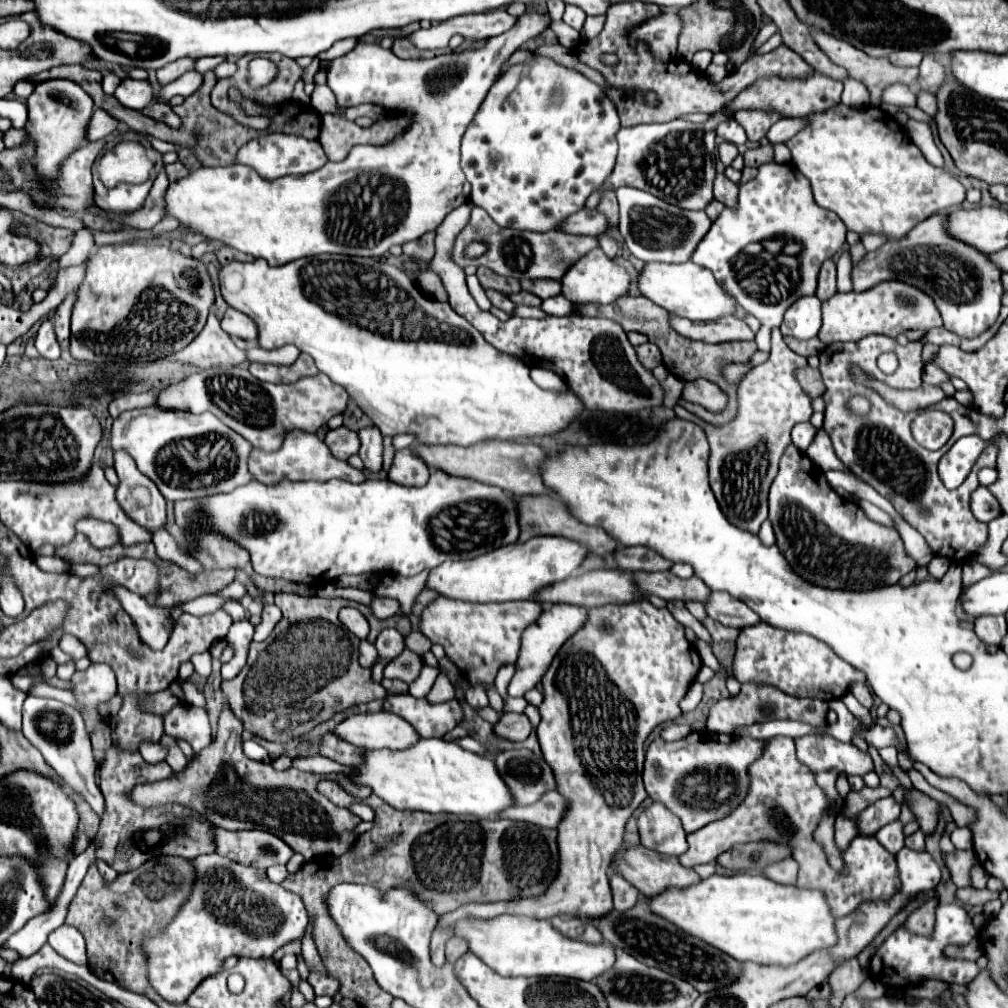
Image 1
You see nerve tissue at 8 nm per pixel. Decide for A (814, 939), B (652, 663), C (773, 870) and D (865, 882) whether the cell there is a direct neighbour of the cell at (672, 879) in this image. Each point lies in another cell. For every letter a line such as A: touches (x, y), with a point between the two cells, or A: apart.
A: touches (675, 889)
B: touches (613, 857)
C: apart
D: touches (683, 865)

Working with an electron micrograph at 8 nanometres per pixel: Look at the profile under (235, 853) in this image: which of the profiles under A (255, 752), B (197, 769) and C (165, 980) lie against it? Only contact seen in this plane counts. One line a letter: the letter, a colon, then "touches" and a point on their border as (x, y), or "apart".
A: apart
B: touches (261, 830)
C: touches (239, 862)

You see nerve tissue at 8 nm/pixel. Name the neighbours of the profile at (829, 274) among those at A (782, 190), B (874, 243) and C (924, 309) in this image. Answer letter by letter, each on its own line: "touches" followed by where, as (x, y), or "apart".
A: touches (818, 273)
B: apart
C: touches (830, 298)

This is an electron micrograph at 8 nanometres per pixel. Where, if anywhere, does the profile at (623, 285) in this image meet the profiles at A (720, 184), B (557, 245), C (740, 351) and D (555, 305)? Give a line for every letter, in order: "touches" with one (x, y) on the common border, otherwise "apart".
A: apart
B: touches (584, 256)
C: touches (601, 304)
D: touches (568, 300)

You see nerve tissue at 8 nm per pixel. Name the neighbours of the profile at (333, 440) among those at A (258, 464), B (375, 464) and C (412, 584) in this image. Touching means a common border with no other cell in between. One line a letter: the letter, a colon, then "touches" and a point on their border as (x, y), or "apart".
A: touches (331, 452)
B: touches (360, 442)
C: apart

